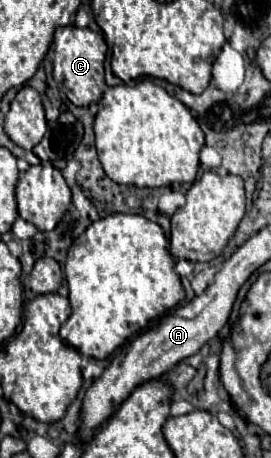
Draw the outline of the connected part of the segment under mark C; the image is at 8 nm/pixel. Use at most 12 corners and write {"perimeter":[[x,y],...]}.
{"perimeter":[[57,28],[53,78],[75,106],[103,96],[107,44],[89,28]]}

